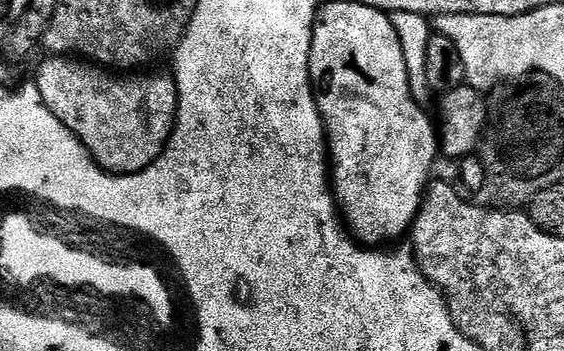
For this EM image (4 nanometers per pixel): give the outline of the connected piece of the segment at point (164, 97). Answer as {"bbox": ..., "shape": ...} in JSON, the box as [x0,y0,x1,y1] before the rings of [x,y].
{"bbox":[36,56,178,174],"shape":[[[50,56],[38,70],[36,85],[44,104],[86,145],[90,157],[107,174],[136,174],[140,169],[138,158],[146,158],[147,163],[155,162],[164,152],[174,123],[178,121],[178,85],[169,73],[138,76],[119,76],[106,68],[99,68],[86,60],[74,56]]]}

